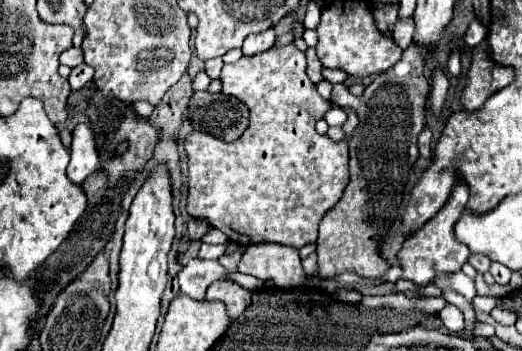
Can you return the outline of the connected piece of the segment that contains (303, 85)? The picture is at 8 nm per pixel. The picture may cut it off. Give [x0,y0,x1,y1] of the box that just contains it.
[185,45,359,249]

